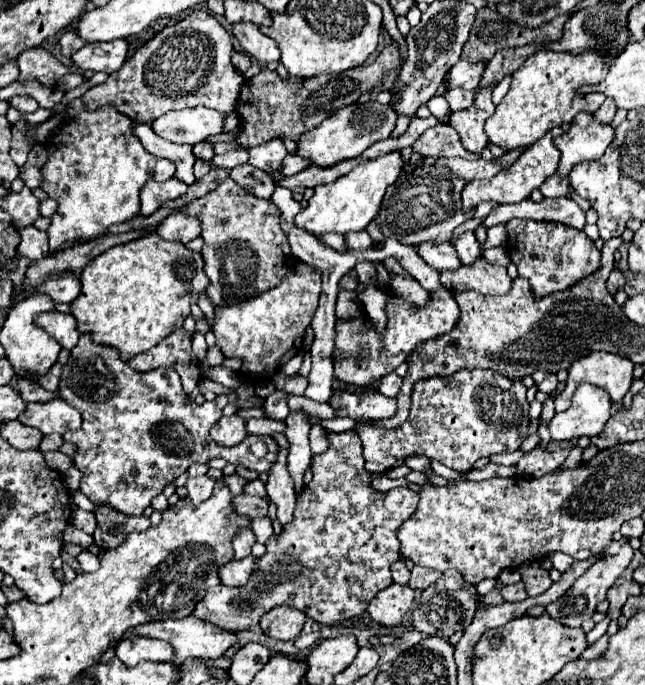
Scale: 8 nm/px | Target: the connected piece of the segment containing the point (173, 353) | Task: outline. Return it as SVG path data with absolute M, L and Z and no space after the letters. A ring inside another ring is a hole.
M176 328L158 346L134 356L128 364L136 372L154 370L158 366L174 368L182 378L182 388L186 394L190 394L202 378L200 362L192 354L192 334L188 334L184 328Z

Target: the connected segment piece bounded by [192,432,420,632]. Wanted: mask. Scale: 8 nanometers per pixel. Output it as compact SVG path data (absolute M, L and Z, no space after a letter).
M328 432L330 448L312 458L314 478L298 494L294 518L288 522L280 536L266 542L266 554L256 560L254 572L244 586L238 588L208 588L204 598L196 604L194 616L216 624L228 632L240 632L256 626L260 618L276 606L290 606L302 610L308 618L324 626L336 626L368 608L368 600L392 582L390 564L398 560L398 528L406 522L418 506L418 494L410 488L394 488L390 492L376 492L370 486L372 474L364 472L362 444L356 432L334 434Z

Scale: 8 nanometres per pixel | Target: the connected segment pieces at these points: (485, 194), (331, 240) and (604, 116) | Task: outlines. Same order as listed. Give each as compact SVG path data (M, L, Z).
M554 128L552 132L548 132L548 136L544 136L544 140L540 140L540 144L532 144L532 148L526 148L522 152L522 156L508 170L500 172L498 176L494 176L490 180L468 182L462 190L464 210L470 210L470 208L474 208L474 206L478 206L480 202L486 202L486 200L496 200L500 204L516 204L516 202L526 200L534 188L538 188L548 176L552 176L558 170L560 150L554 146L554 138L560 136L560 134L564 134L562 128Z
M322 234L322 236L316 236L322 244L330 246L330 248L336 248L336 250L346 250L344 246L344 236L340 234Z
M606 98L606 102L604 102L596 112L594 112L594 116L600 118L602 122L612 122L614 114L616 114L616 104L614 104L612 98Z

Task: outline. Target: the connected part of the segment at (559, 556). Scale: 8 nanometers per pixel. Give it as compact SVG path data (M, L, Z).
M555 552L550 555L553 568L557 569L561 573L564 573L574 562L574 559L562 552Z

